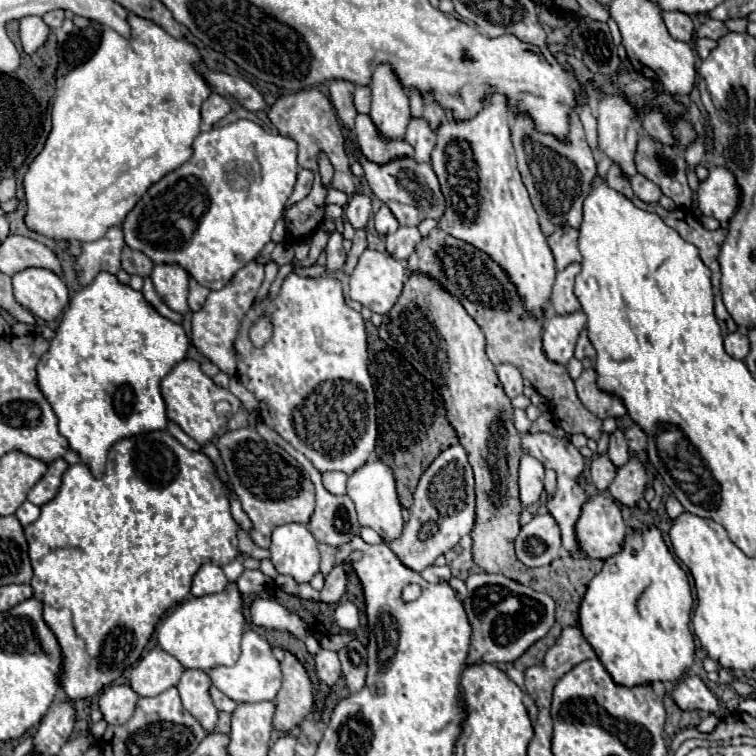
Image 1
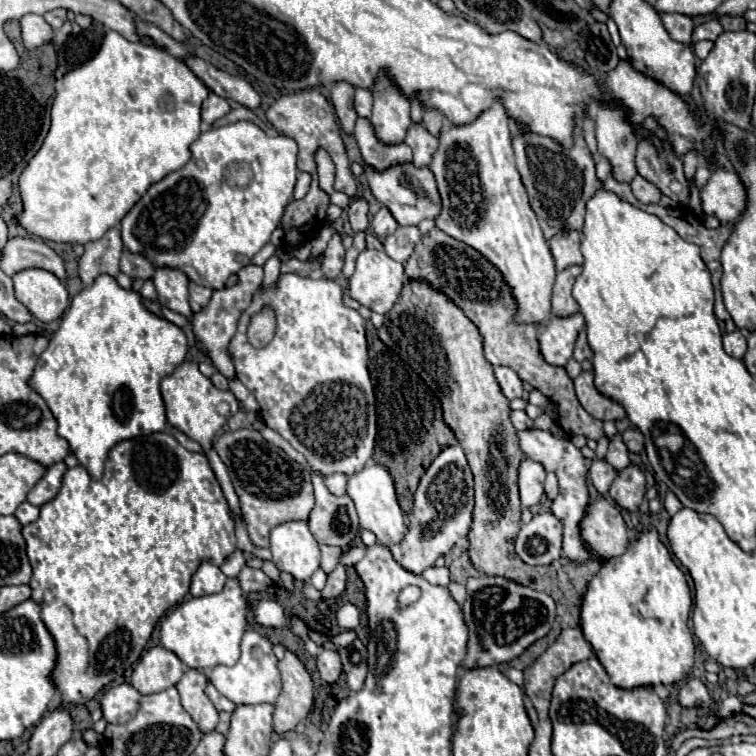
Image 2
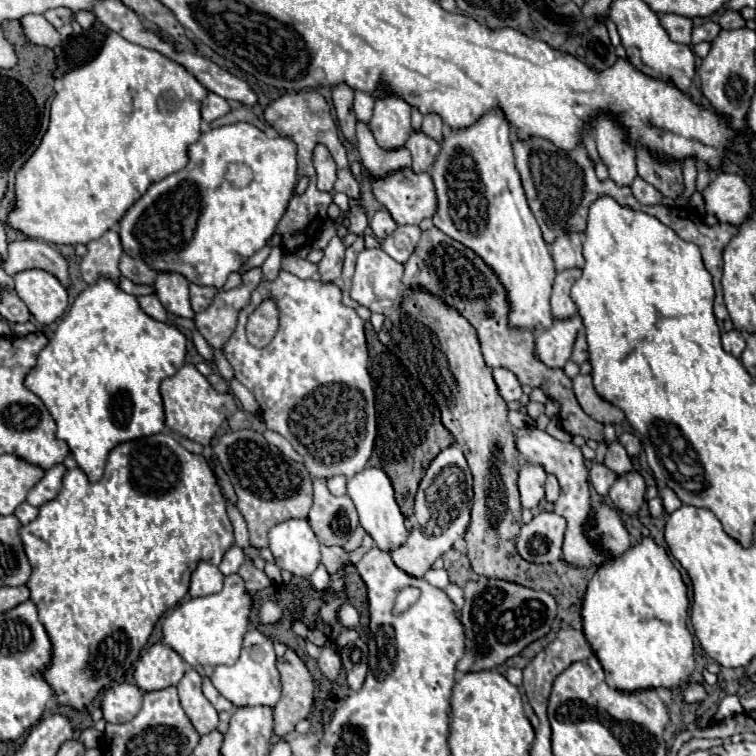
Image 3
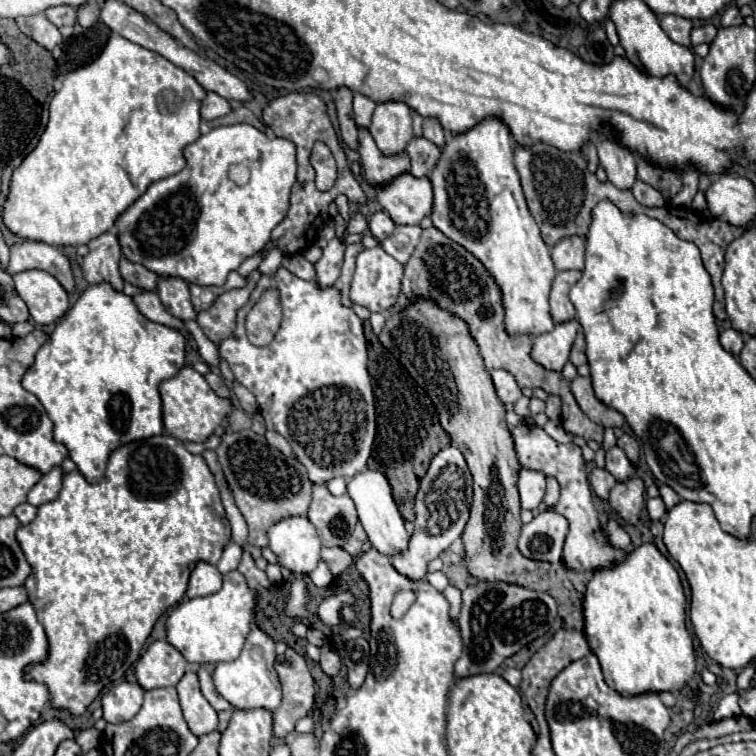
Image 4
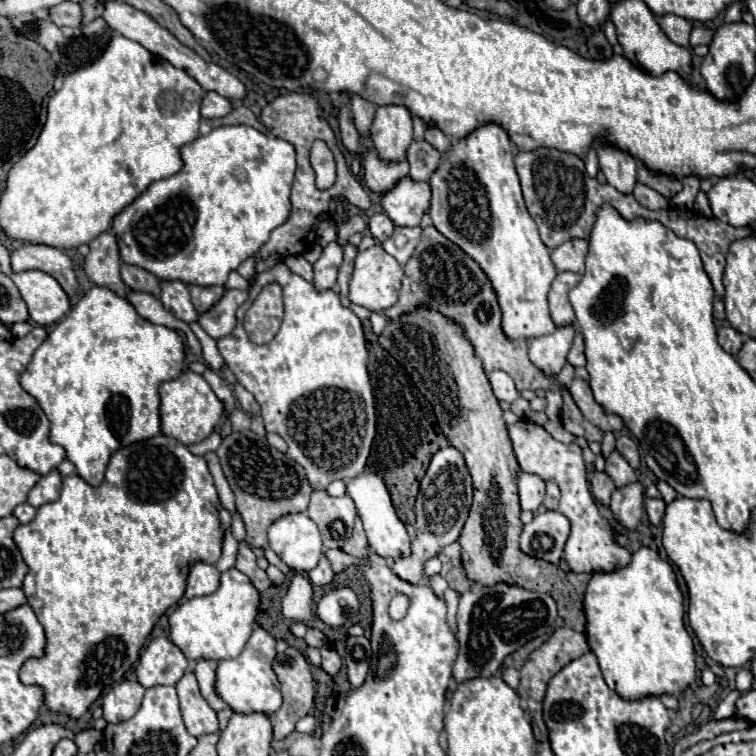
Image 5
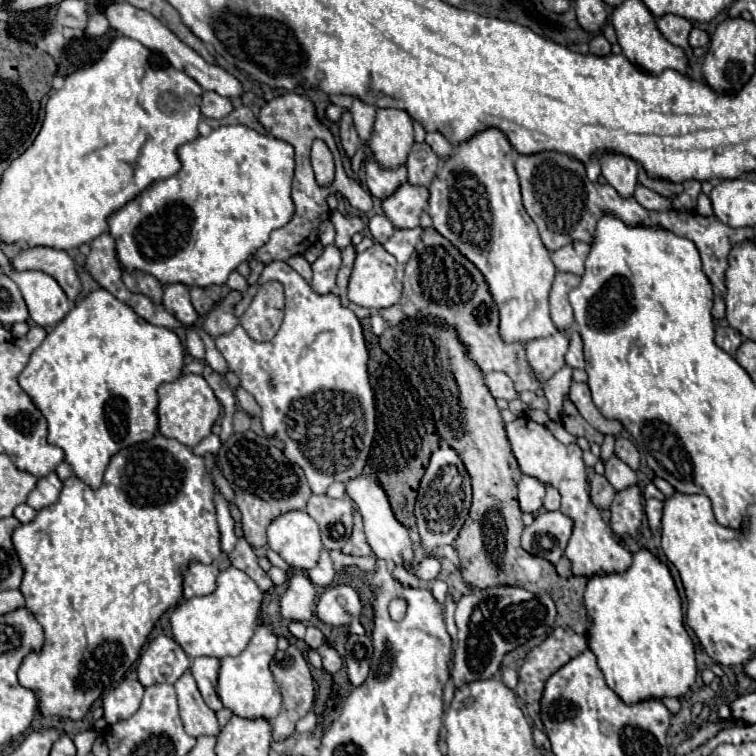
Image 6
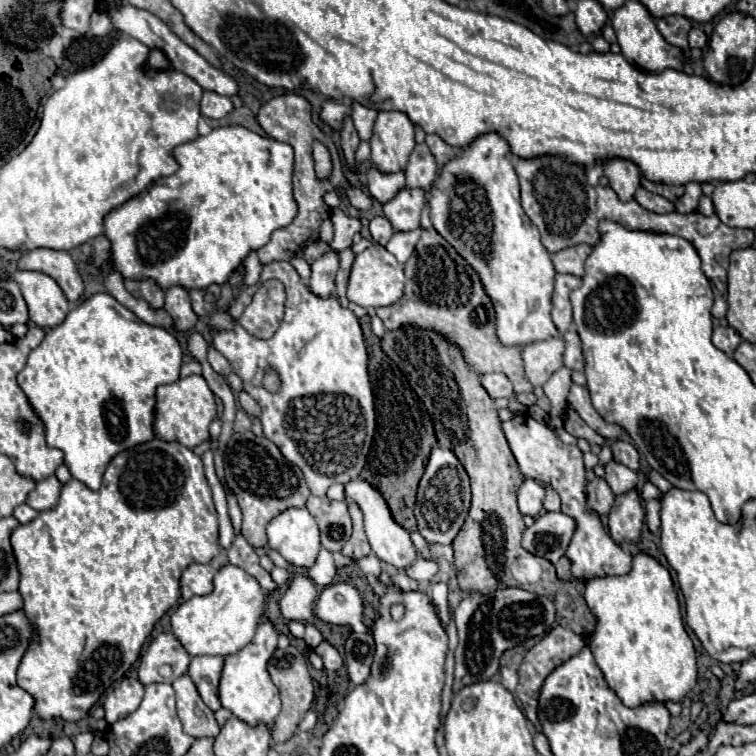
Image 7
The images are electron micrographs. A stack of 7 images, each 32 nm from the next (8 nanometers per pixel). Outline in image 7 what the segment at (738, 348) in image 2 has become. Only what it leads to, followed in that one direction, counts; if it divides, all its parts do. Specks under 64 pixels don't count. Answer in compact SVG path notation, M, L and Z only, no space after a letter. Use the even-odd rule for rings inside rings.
M718 326L714 330L714 336L712 336L714 346L720 348L722 352L726 352L726 354L732 354L738 348L740 340L742 340L740 334L734 328L730 328L730 326Z

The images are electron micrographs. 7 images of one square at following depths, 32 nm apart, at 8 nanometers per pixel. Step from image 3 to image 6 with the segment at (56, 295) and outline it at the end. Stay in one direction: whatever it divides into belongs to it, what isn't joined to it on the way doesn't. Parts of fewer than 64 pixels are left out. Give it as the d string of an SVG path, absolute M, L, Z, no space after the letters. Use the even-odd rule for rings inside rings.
M12 272L10 278L18 284L30 318L38 326L54 326L68 314L68 296L46 272Z

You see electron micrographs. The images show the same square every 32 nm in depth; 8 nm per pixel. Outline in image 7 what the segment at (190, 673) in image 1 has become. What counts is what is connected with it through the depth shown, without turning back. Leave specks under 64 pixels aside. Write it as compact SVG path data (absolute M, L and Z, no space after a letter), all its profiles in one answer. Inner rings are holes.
M184 674L178 680L174 680L172 686L176 692L176 708L178 708L178 716L182 720L184 732L194 738L216 736L220 732L220 726L214 718L214 712L200 700L200 694L196 692L192 678Z

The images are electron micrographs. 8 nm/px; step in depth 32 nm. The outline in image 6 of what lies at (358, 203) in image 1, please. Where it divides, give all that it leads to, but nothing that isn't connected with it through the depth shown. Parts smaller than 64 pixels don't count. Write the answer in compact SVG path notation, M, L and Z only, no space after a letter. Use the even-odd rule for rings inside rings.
M352 216L352 218L342 218L342 224L340 228L336 228L336 240L334 244L338 248L346 248L350 244L350 238L356 234L356 232L362 232L364 230L364 222L360 216Z

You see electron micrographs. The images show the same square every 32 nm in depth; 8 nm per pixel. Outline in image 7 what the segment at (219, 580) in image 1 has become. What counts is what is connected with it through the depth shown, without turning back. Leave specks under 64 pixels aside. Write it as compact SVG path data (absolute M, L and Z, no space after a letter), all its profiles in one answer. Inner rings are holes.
M190 564L180 578L182 598L190 600L192 596L206 596L212 592L212 576L216 576L216 568L208 564Z

